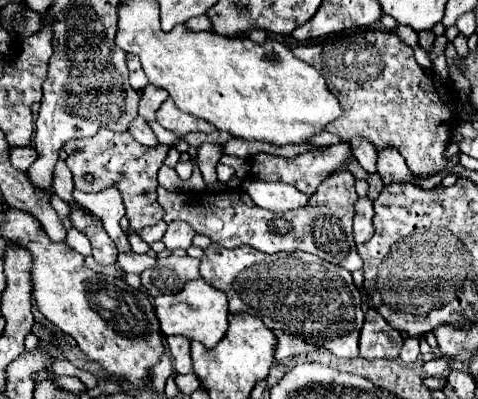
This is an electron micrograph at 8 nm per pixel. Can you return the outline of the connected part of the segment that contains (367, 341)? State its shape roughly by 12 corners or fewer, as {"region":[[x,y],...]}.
{"region":[[366,312],[360,356],[398,358],[402,336],[376,312]]}

